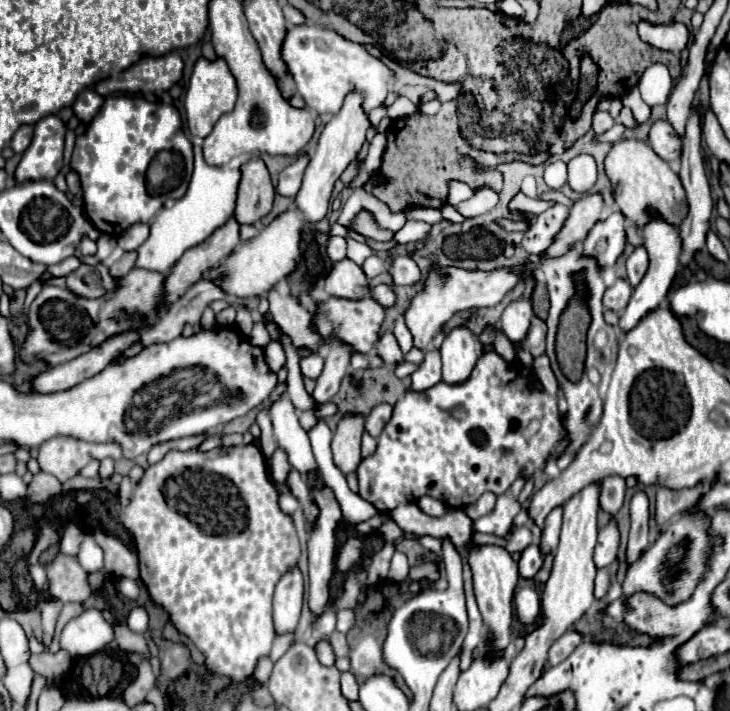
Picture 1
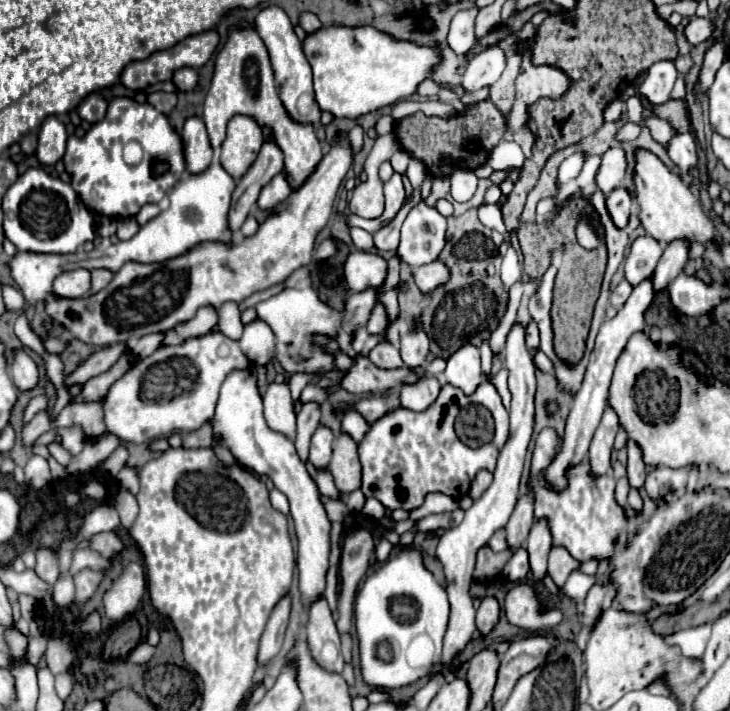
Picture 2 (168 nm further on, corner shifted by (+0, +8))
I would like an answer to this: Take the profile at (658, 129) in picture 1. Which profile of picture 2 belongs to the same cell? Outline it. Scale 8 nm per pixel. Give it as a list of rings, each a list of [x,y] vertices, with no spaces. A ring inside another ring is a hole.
[[[675,132],[667,144],[667,154],[679,170],[697,168],[697,150],[693,136],[689,132]]]

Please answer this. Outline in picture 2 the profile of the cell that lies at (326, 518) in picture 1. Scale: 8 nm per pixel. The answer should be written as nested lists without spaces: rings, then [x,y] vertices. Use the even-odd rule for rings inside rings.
[[[321,594],[309,606],[307,614],[307,644],[315,662],[331,672],[343,670],[343,656],[339,648],[339,632],[327,606],[327,598]]]

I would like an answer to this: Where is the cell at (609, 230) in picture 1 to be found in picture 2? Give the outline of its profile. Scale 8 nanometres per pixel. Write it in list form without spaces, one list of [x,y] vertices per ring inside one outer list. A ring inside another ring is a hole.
[[[615,188],[607,196],[607,212],[615,224],[615,228],[625,228],[629,222],[629,212],[631,212],[631,196],[625,188]]]

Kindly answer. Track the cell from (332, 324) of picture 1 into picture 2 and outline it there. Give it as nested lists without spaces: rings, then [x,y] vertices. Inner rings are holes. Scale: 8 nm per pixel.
[[[375,304],[373,312],[371,312],[371,318],[367,322],[367,332],[369,334],[383,334],[387,324],[389,324],[389,320],[387,320],[387,314],[385,314],[385,306]]]

